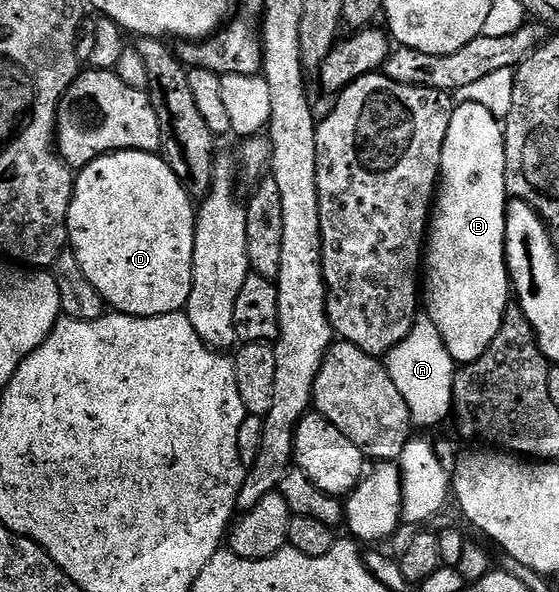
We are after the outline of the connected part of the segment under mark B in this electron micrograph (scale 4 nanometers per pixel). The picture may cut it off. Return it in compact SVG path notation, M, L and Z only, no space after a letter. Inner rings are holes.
M484 105L455 106L442 151L441 175L446 178L446 191L437 188L424 244L424 311L440 329L440 337L444 337L444 345L458 365L472 363L488 350L500 332L506 307L512 303L510 272L506 269L505 133L498 129L494 143L486 139L489 123L492 116Z

